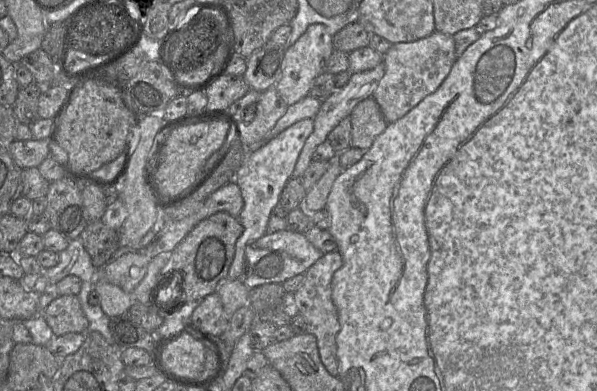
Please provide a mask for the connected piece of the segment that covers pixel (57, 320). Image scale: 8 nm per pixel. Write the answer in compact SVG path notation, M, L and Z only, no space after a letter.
M77 295L55 296L42 314L54 336L88 331L88 320Z

